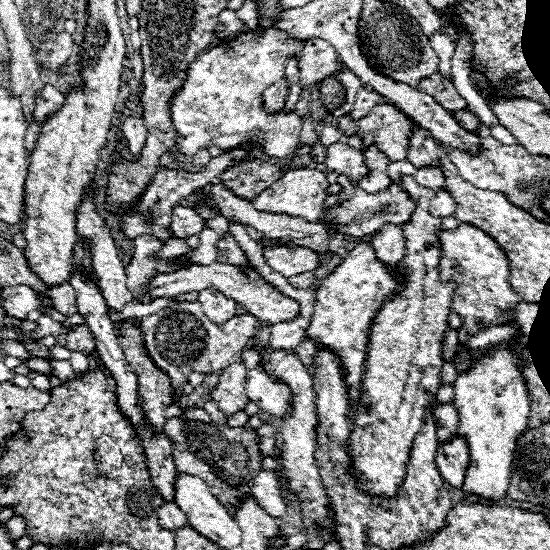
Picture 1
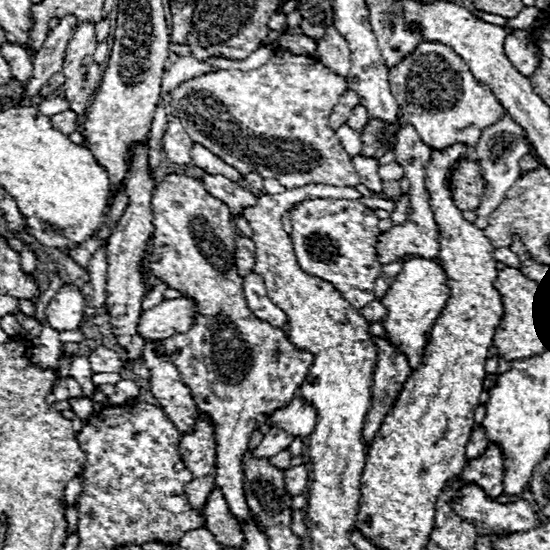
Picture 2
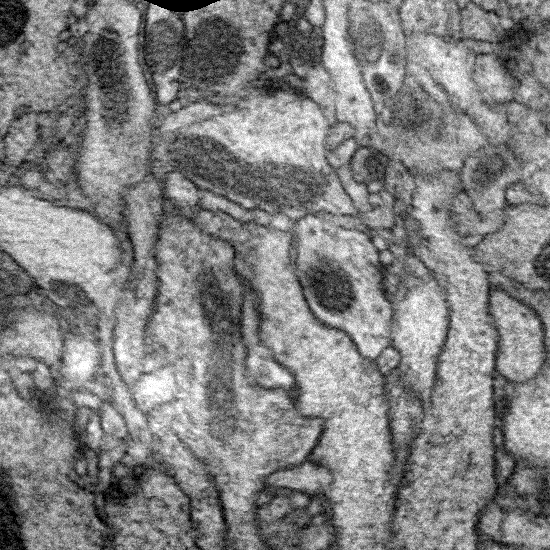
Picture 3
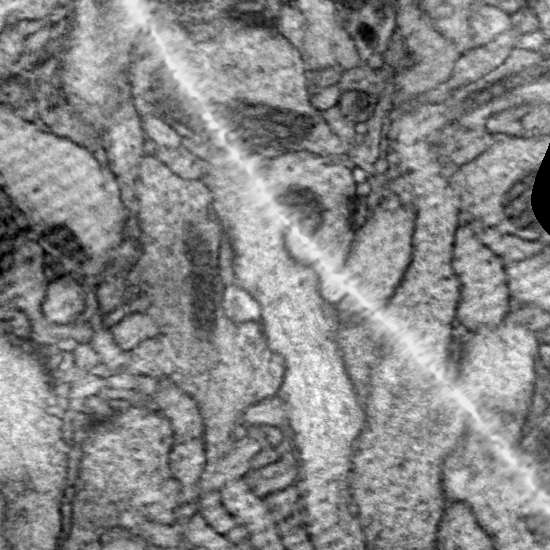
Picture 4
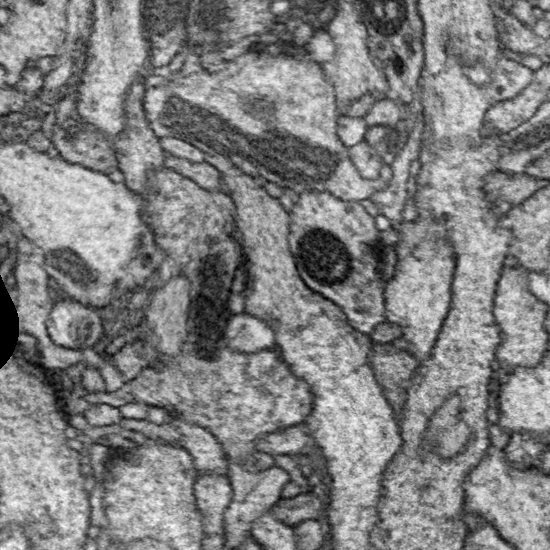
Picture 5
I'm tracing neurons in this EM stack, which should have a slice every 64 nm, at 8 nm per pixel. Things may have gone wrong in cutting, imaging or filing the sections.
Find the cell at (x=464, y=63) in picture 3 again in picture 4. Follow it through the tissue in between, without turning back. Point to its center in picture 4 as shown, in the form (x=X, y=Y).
(x=452, y=16)

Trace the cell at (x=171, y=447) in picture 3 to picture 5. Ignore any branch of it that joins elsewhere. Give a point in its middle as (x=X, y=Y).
(x=200, y=443)

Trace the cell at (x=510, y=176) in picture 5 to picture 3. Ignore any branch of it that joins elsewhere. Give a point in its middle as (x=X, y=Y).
(x=468, y=221)

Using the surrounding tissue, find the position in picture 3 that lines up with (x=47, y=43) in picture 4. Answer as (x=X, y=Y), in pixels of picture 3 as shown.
(x=58, y=131)

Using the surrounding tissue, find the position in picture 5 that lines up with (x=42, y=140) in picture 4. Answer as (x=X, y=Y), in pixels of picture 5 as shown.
(x=53, y=168)

